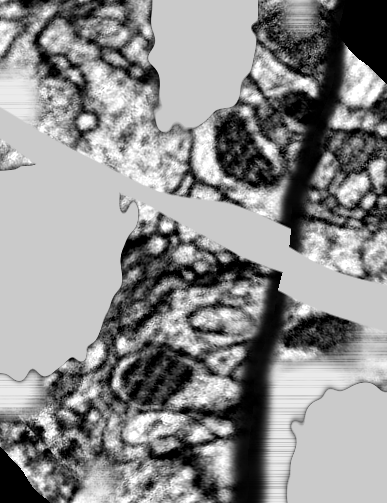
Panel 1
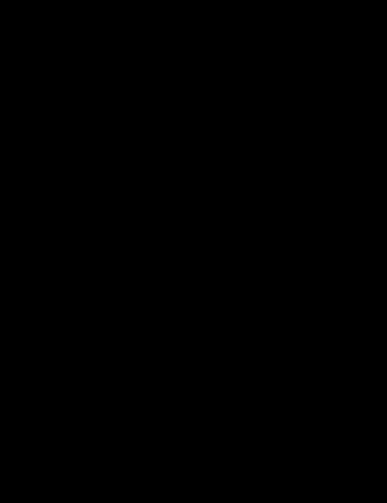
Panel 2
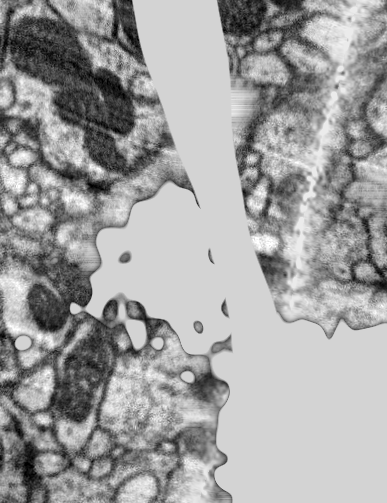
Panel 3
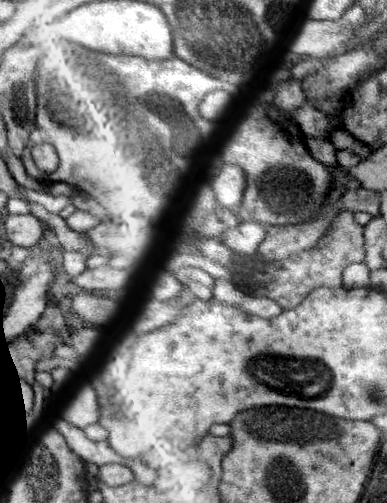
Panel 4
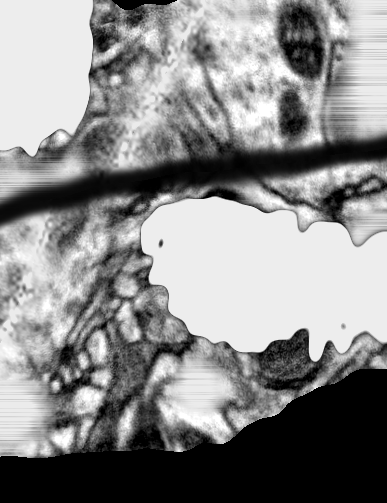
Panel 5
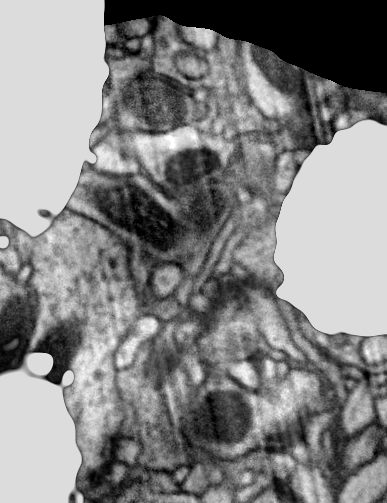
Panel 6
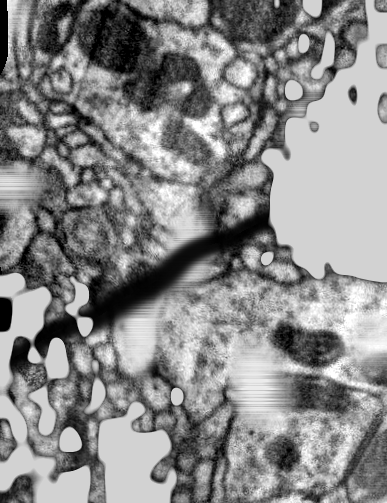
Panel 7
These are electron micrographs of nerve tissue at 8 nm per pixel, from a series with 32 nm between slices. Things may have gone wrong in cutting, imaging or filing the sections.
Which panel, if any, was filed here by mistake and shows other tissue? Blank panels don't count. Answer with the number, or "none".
none

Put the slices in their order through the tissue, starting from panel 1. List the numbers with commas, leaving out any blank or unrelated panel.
1, 5, 7, 6, 4, 3

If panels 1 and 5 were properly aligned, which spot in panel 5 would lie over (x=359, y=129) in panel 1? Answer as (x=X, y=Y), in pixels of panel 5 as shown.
(x=144, y=379)

